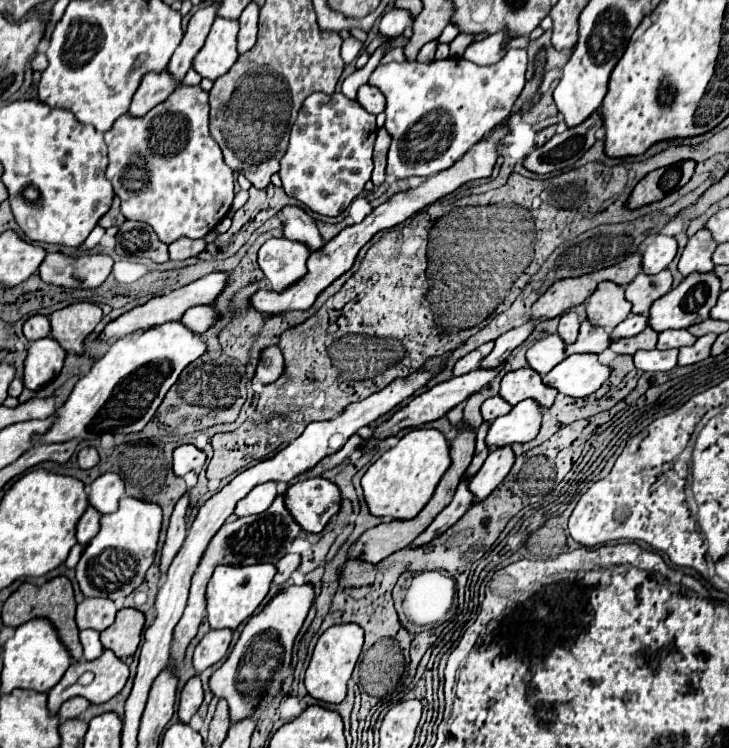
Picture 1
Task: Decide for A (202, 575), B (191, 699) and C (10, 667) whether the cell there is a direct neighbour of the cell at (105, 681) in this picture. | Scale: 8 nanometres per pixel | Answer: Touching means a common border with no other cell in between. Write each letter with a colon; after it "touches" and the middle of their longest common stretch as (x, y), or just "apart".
A: apart
B: apart
C: touches (61, 678)

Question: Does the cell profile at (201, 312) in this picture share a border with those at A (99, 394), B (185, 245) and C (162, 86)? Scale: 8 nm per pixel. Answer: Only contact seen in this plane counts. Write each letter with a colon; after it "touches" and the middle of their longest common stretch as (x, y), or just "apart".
A: touches (188, 327)
B: apart
C: apart

